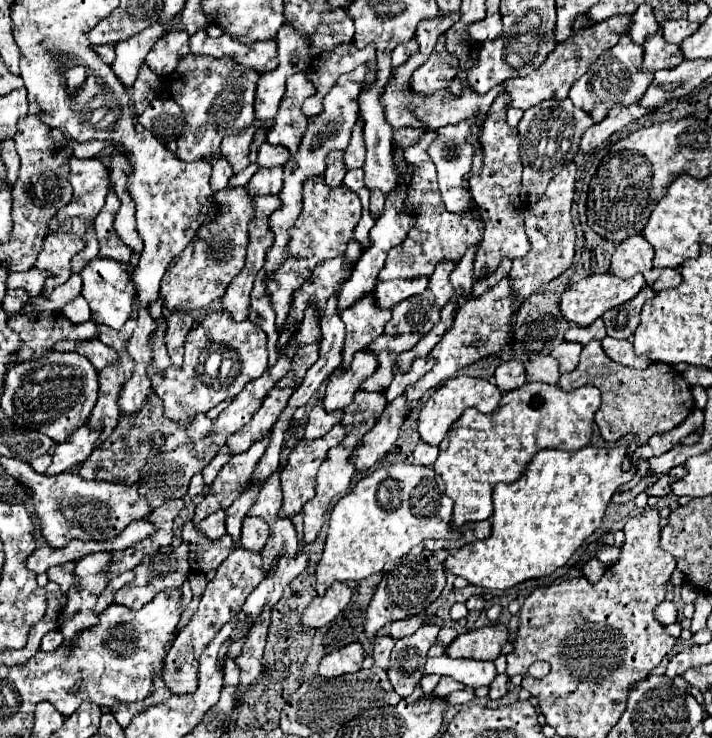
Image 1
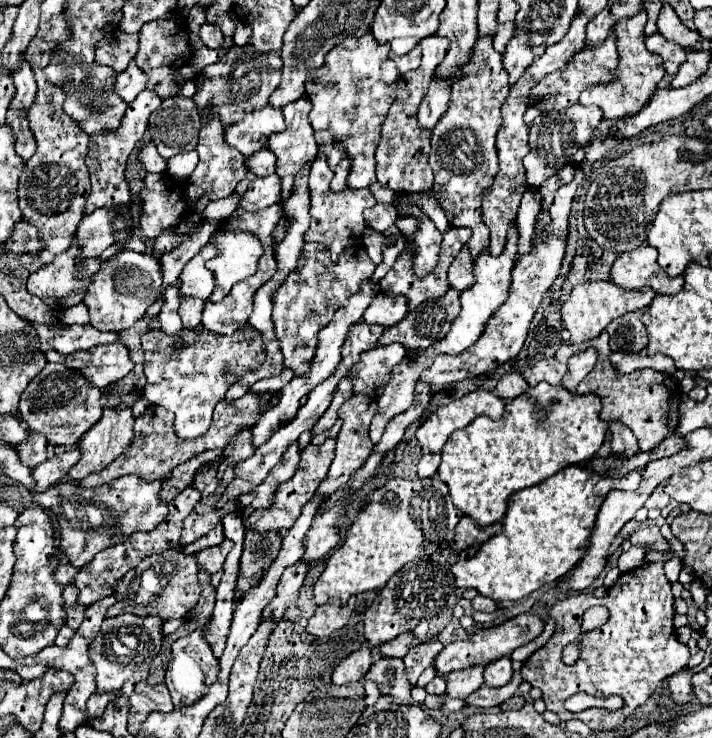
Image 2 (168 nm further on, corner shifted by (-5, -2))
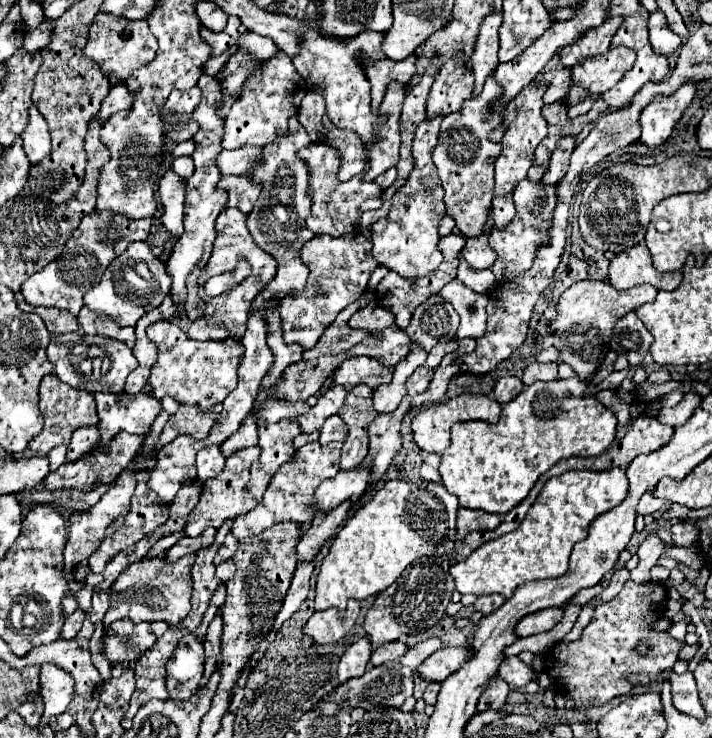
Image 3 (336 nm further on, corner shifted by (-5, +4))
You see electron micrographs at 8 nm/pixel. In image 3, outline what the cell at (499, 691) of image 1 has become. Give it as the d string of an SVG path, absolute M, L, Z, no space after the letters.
M492 678L490 680L490 686L480 696L478 712L484 712L484 710L500 710L504 706L504 702L506 702L508 692L510 692L510 688L508 688L508 684L502 678Z

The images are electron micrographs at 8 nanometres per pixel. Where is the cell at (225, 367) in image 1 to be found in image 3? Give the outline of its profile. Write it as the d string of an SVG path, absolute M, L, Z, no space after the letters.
M160 320L152 326L148 326L148 332L160 332L156 338L162 340L158 344L158 360L152 366L152 372L148 379L148 384L154 388L156 398L172 396L180 404L190 404L190 406L200 406L200 408L210 408L214 404L220 404L236 386L238 382L238 364L242 360L242 344L236 340L224 340L224 342L198 342L186 338L186 332L174 322Z

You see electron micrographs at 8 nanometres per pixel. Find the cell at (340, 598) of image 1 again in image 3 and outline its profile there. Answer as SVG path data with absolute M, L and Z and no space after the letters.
M358 600L348 602L344 618L340 618L338 610L334 608L324 610L324 612L314 612L314 616L304 626L304 634L312 636L316 644L334 644L352 630L352 626L358 620L358 614L360 614Z

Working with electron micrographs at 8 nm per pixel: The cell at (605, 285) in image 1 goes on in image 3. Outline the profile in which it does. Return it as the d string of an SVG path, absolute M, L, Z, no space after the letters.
M582 280L572 284L556 304L556 318L548 322L554 336L554 348L560 352L558 360L570 364L580 380L592 378L608 352L614 322L618 322L618 318L624 318L628 312L640 308L642 304L654 302L656 294L658 290L650 284L640 284L622 292L614 290L608 282L596 280Z

